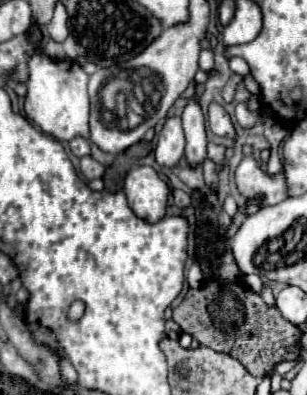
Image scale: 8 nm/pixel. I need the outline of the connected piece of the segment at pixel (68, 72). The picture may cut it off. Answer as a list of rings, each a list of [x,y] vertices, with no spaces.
[[[37,53],[29,61],[29,81],[27,81],[27,99],[25,113],[27,117],[41,127],[47,135],[53,135],[59,141],[71,141],[71,137],[87,137],[89,121],[89,95],[87,95],[89,75],[81,65],[73,61],[53,61],[45,53]]]

